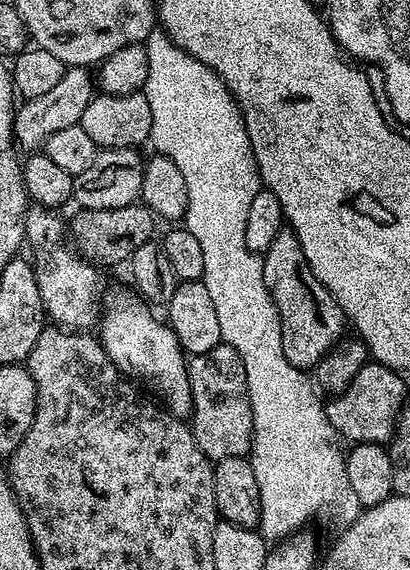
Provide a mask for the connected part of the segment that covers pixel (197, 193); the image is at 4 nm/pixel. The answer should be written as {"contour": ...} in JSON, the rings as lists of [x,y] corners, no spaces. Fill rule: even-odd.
{"contour":[[[161,28],[154,29],[153,32],[146,37],[144,45],[148,56],[148,76],[144,93],[148,100],[148,108],[152,108],[152,132],[150,133],[150,142],[152,146],[155,146],[153,149],[159,154],[168,156],[168,160],[172,160],[172,164],[176,164],[176,168],[180,168],[180,172],[184,176],[184,184],[188,188],[188,208],[186,209],[186,217],[184,219],[184,229],[188,232],[192,232],[192,236],[196,236],[196,241],[200,244],[200,248],[204,252],[204,272],[200,280],[204,284],[204,288],[208,288],[212,304],[216,307],[216,317],[218,323],[220,323],[220,336],[222,337],[223,343],[232,348],[236,348],[236,352],[240,352],[240,360],[244,360],[244,376],[248,380],[248,398],[252,404],[254,424],[254,443],[252,444],[248,457],[252,464],[252,472],[256,472],[256,486],[260,488],[260,500],[262,504],[260,533],[262,537],[267,540],[285,540],[297,535],[299,531],[301,531],[298,529],[300,529],[301,526],[308,525],[313,518],[331,518],[334,522],[342,522],[341,524],[354,522],[358,519],[358,515],[362,513],[364,508],[356,500],[356,492],[352,492],[352,484],[348,484],[344,439],[342,435],[336,432],[336,428],[332,428],[332,420],[328,420],[323,399],[318,399],[318,397],[320,397],[320,391],[317,385],[312,381],[311,375],[307,373],[303,367],[293,366],[288,360],[288,356],[284,356],[284,340],[282,339],[282,329],[280,328],[280,316],[276,312],[276,304],[264,284],[263,255],[252,252],[248,248],[248,244],[244,244],[244,223],[248,220],[248,207],[252,204],[253,198],[255,198],[264,187],[262,185],[262,177],[258,171],[258,165],[254,159],[254,153],[252,152],[252,144],[248,140],[248,132],[246,131],[244,120],[242,119],[242,110],[238,107],[238,101],[234,99],[234,93],[226,87],[226,81],[212,68],[208,68],[203,62],[196,60],[191,54],[181,50],[181,48],[166,35],[165,30]]]}

